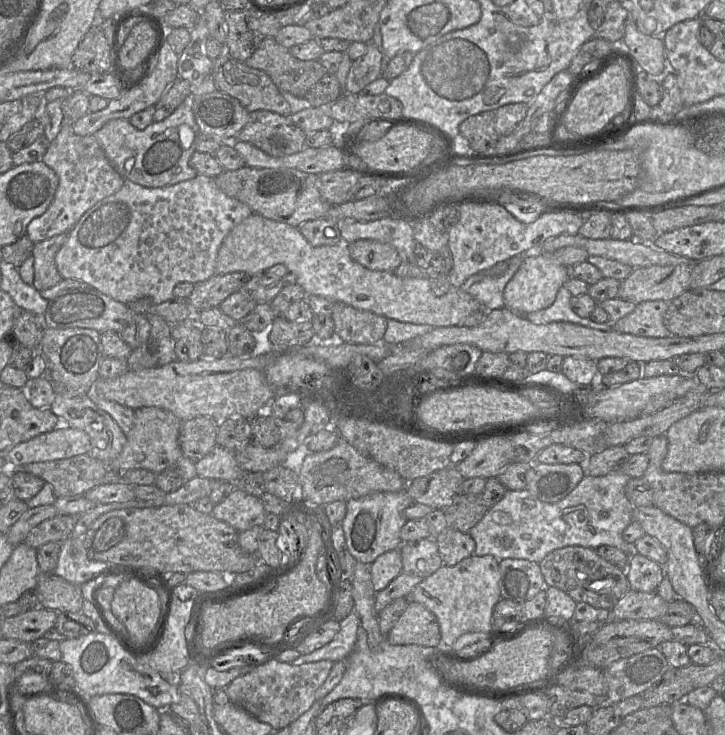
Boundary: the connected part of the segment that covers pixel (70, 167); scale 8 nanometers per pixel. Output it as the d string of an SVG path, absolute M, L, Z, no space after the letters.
M62 126L40 161L57 174L59 184L46 211L31 220L27 226L26 235L34 243L68 233L86 211L104 198L117 193L124 184L123 177L106 158L96 136L79 136L73 132L72 126Z

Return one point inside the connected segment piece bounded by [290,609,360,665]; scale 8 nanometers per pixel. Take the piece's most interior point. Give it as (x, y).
(341, 646)

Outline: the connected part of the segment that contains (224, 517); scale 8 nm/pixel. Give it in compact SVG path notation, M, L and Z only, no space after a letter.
M235 488L222 502L214 505L211 514L242 532L254 526L262 527L266 511L260 497Z

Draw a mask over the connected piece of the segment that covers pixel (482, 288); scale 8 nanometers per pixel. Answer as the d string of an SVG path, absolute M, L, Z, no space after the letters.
M516 255L509 259L509 266L499 276L485 276L467 289L473 298L478 300L485 310L492 311L505 307L504 290L508 282L520 268L524 256Z

